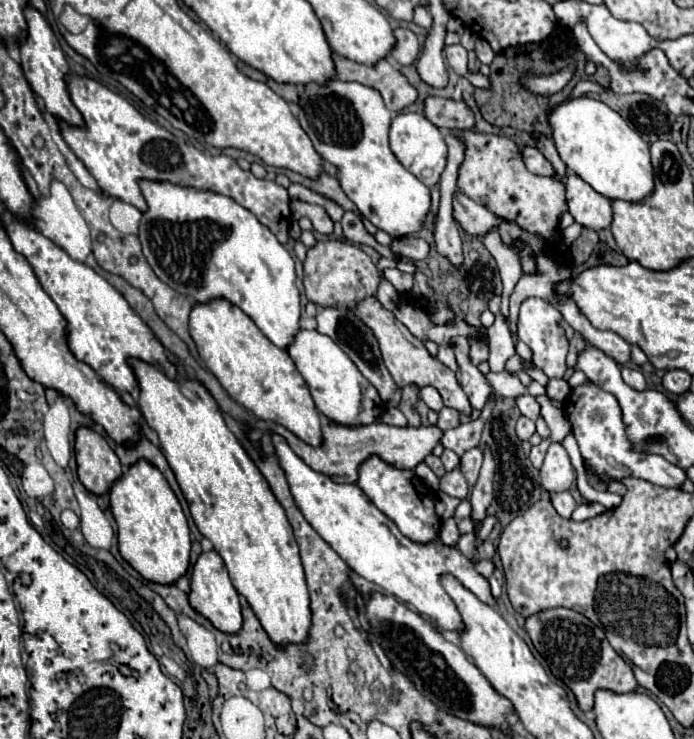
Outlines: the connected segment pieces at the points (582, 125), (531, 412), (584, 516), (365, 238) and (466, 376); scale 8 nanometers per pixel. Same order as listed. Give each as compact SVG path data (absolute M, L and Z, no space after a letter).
M590 96L568 98L568 100L560 102L556 108L550 110L548 122L550 122L552 138L554 138L554 144L558 148L558 154L562 158L562 162L568 166L570 172L576 172L584 182L588 182L596 192L604 194L610 200L620 198L620 200L626 200L626 202L638 202L640 198L646 198L652 192L654 178L652 178L648 144L610 106L606 106L604 102L594 100Z
M530 394L520 396L520 398L516 400L516 406L520 408L520 412L522 412L526 418L538 420L538 416L540 416L540 404L536 402L534 396L530 396Z
M578 504L576 510L572 512L572 520L588 520L588 518L594 518L598 514L602 514L606 508L602 504Z
M346 212L340 224L342 224L342 230L344 230L346 240L350 240L350 242L354 242L354 244L366 244L366 246L378 250L382 256L388 256L388 258L396 258L396 256L398 256L398 254L394 254L388 246L380 246L380 244L376 242L374 234L370 234L370 232L364 228L360 216L356 216L354 212Z
M454 336L450 340L454 354L456 354L456 362L458 362L458 370L456 370L456 378L462 386L462 390L466 392L470 404L478 410L482 410L482 406L486 404L486 400L490 398L490 394L494 394L494 390L488 386L484 374L472 364L470 356L468 356L468 340L464 336Z

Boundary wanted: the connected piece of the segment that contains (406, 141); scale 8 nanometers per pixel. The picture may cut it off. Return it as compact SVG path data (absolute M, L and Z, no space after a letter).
M418 112L396 114L390 126L390 148L398 158L398 162L426 186L434 186L446 168L448 148L446 148L444 136L440 128L436 128L424 114L418 114Z

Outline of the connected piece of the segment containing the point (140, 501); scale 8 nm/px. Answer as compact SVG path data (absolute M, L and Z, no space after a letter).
M146 460L132 464L110 486L110 510L118 524L120 556L146 580L174 584L190 566L190 528L162 472Z

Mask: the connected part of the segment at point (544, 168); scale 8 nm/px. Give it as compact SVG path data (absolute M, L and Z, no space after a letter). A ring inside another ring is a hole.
M524 146L524 148L522 148L522 160L524 160L526 168L528 168L532 174L538 174L538 176L554 176L552 164L542 156L542 152L540 152L538 148Z

